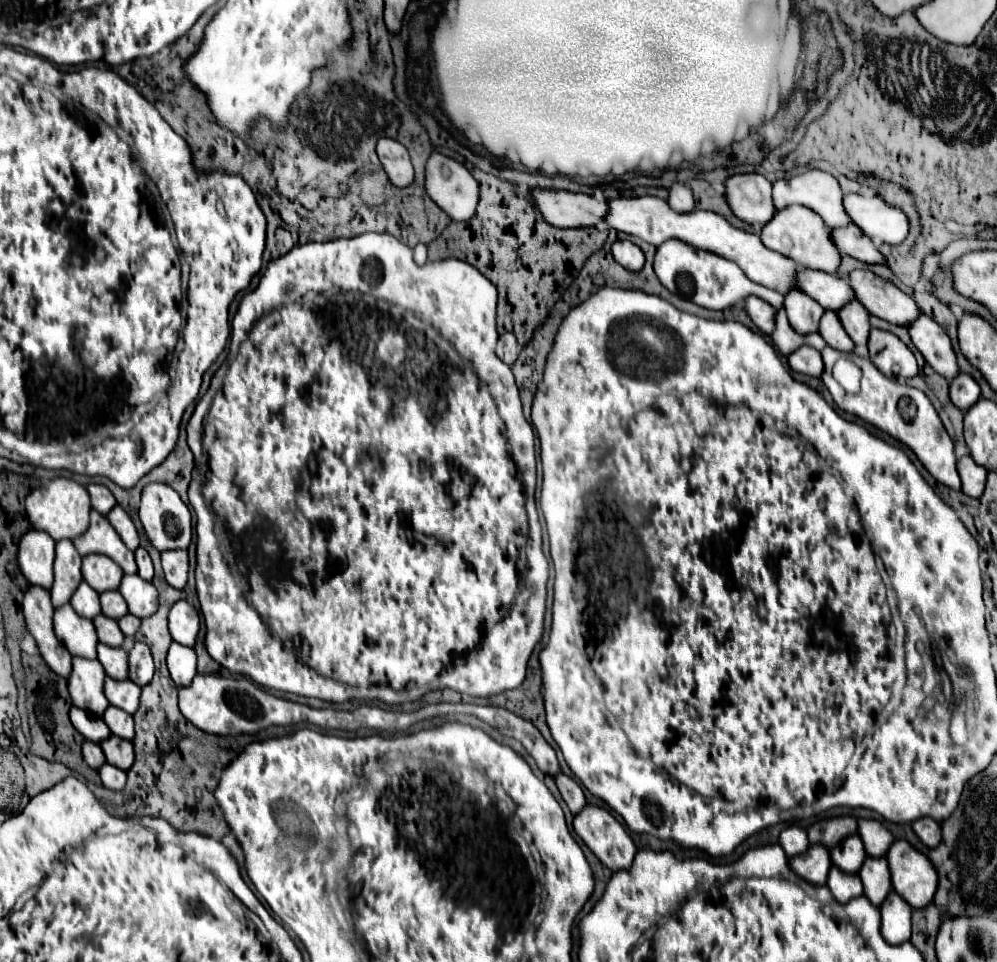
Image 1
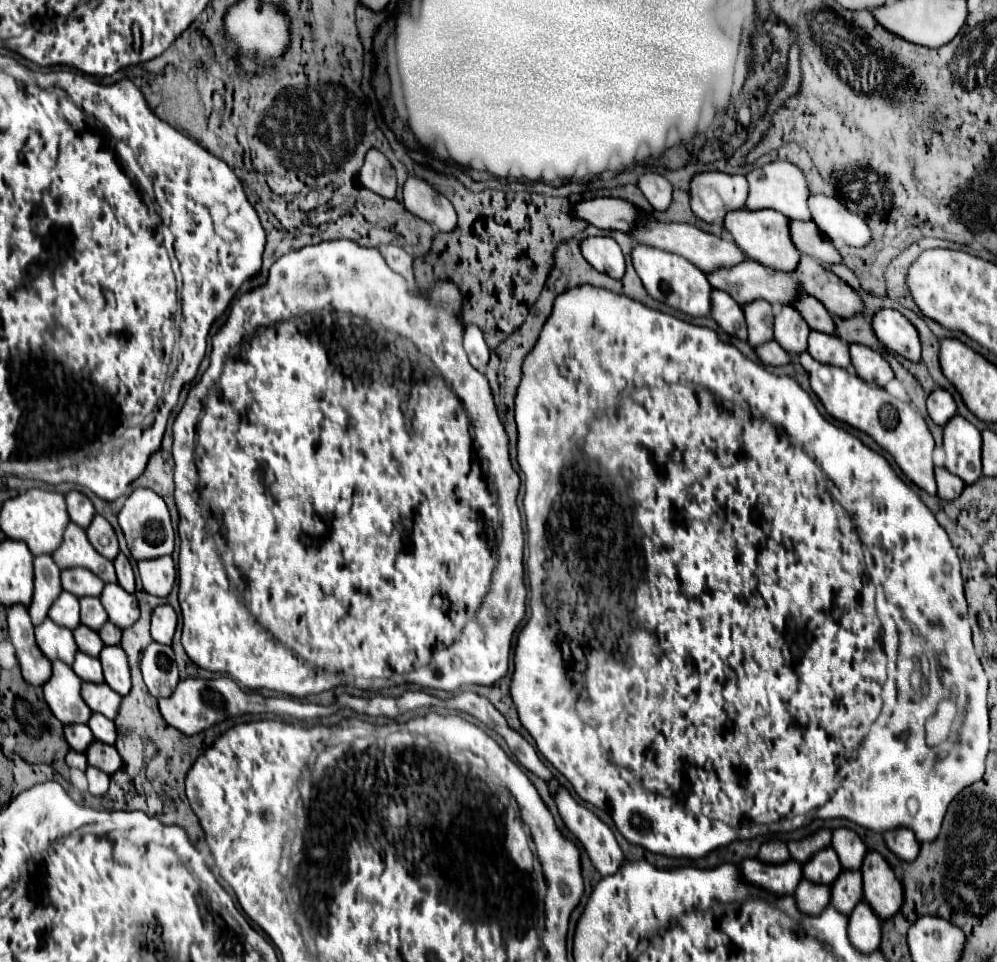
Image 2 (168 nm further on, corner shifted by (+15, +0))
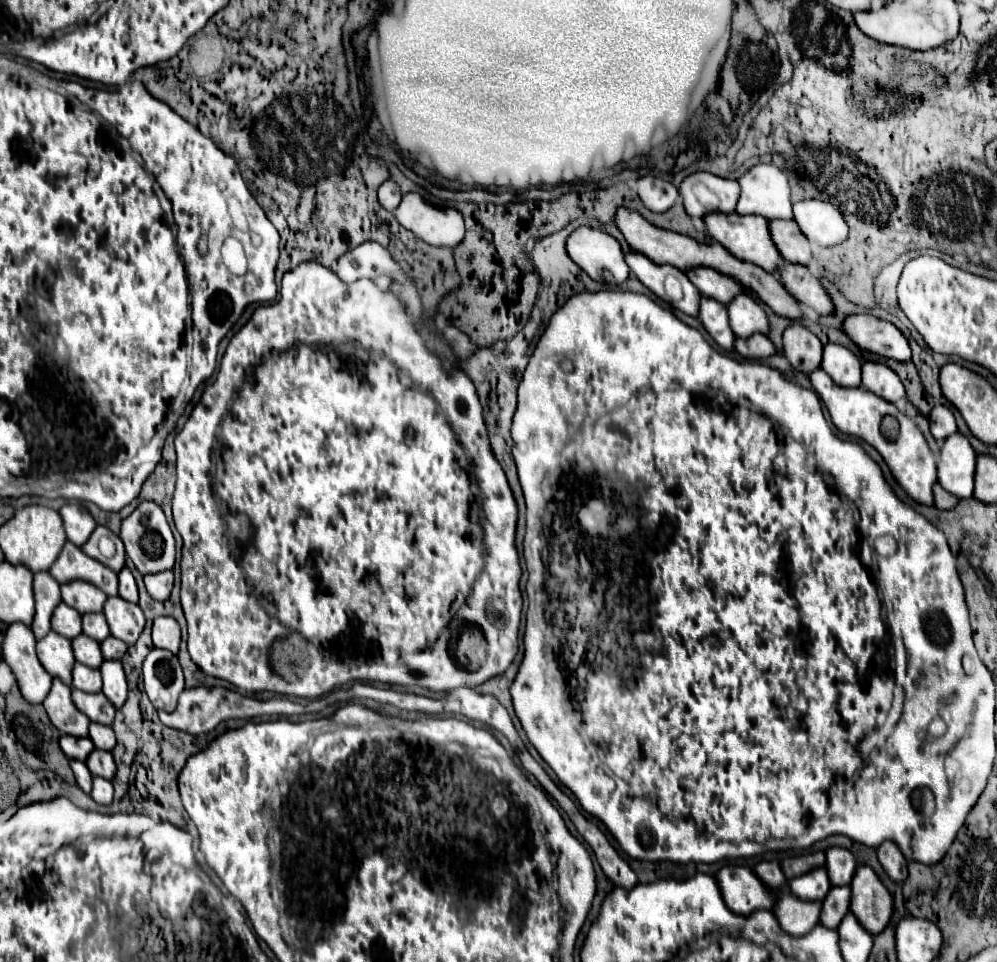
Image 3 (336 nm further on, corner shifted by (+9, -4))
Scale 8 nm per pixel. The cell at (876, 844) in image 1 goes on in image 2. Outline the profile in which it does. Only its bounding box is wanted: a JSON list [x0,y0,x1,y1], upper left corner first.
[830,828,866,870]

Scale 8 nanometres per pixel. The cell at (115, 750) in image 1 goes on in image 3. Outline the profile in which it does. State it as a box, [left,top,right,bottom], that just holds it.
[86,750,116,780]

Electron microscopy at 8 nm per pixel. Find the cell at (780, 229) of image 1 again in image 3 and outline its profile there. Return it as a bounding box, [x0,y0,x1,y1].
[706,212,782,274]

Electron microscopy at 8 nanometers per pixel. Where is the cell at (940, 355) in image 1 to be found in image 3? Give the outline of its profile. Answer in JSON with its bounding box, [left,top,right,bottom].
[844,314,912,362]

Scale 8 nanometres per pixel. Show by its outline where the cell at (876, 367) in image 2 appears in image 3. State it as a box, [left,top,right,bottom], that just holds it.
[862,360,904,402]

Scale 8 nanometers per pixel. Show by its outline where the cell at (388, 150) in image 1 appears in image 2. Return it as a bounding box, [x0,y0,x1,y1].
[360,148,396,198]

